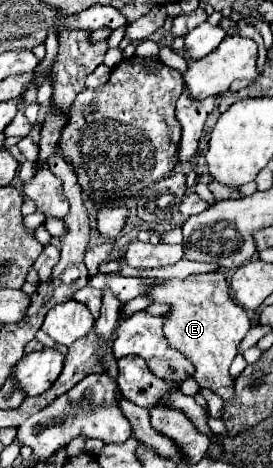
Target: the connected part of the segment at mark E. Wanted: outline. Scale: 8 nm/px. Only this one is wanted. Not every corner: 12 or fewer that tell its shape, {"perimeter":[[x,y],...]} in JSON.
{"perimeter":[[220,270],[154,282],[164,336],[194,380],[234,398],[250,330]]}

